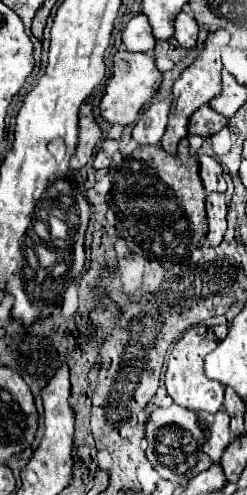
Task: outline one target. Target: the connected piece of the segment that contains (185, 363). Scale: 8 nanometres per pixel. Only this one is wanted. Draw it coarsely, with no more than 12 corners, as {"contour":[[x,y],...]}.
{"contour":[[211,328],[185,332],[169,354],[167,394],[193,412],[217,414],[223,386],[203,360],[219,346]]}

